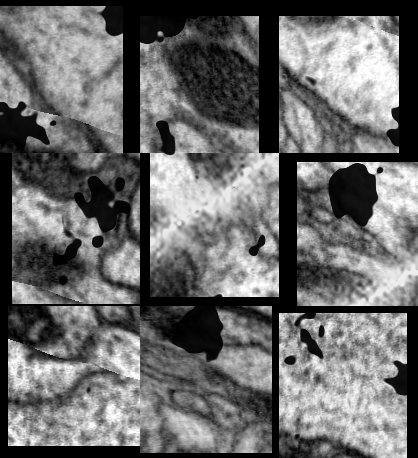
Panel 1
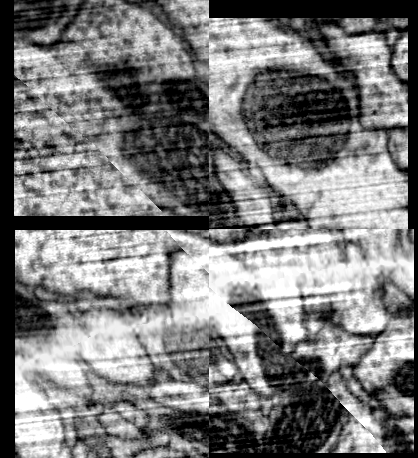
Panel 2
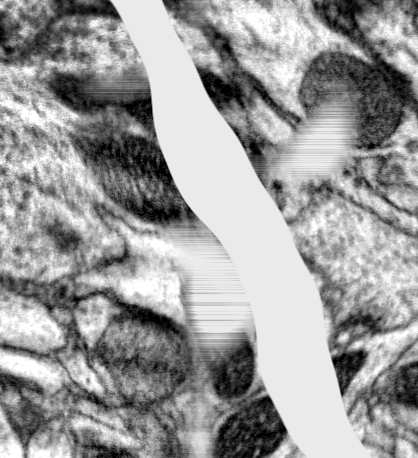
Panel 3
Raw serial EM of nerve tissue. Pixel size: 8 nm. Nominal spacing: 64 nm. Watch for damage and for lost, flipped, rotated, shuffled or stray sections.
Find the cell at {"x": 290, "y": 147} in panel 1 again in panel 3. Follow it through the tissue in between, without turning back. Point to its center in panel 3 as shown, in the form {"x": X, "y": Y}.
{"x": 285, "y": 189}

